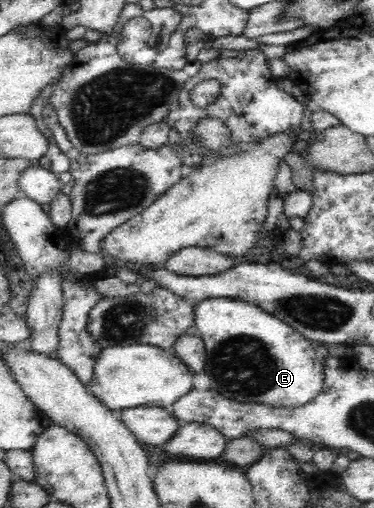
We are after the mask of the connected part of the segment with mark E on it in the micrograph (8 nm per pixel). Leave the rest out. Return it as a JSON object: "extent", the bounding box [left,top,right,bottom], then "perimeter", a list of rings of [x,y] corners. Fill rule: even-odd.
{"extent":[194,298,325,409],"perimeter":[[[210,298],[197,305],[194,322],[197,333],[204,339],[208,354],[202,371],[211,380],[210,389],[222,393],[226,398],[290,409],[302,406],[322,390],[325,378],[322,363],[318,361],[314,350],[316,344],[274,314],[237,299]]]}

